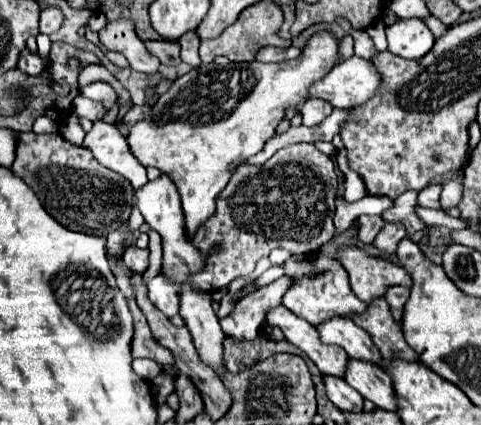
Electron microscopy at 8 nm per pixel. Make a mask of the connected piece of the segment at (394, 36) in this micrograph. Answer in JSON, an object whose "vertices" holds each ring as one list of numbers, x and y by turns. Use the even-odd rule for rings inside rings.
{"vertices":[[422,19,396,21,386,27,388,51,404,59,422,59,434,45,434,35]]}

